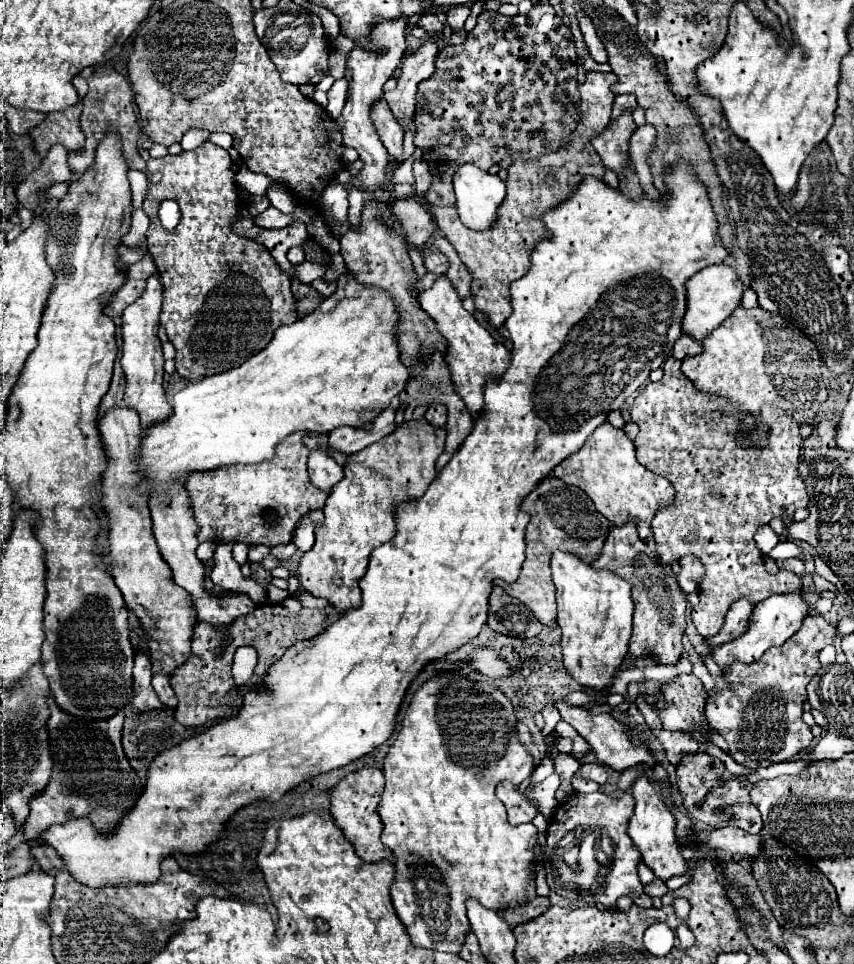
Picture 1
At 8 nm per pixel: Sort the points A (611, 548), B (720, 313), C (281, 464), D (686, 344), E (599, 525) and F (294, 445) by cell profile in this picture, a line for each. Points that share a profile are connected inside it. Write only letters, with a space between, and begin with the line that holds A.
A
B
C F
D
E

